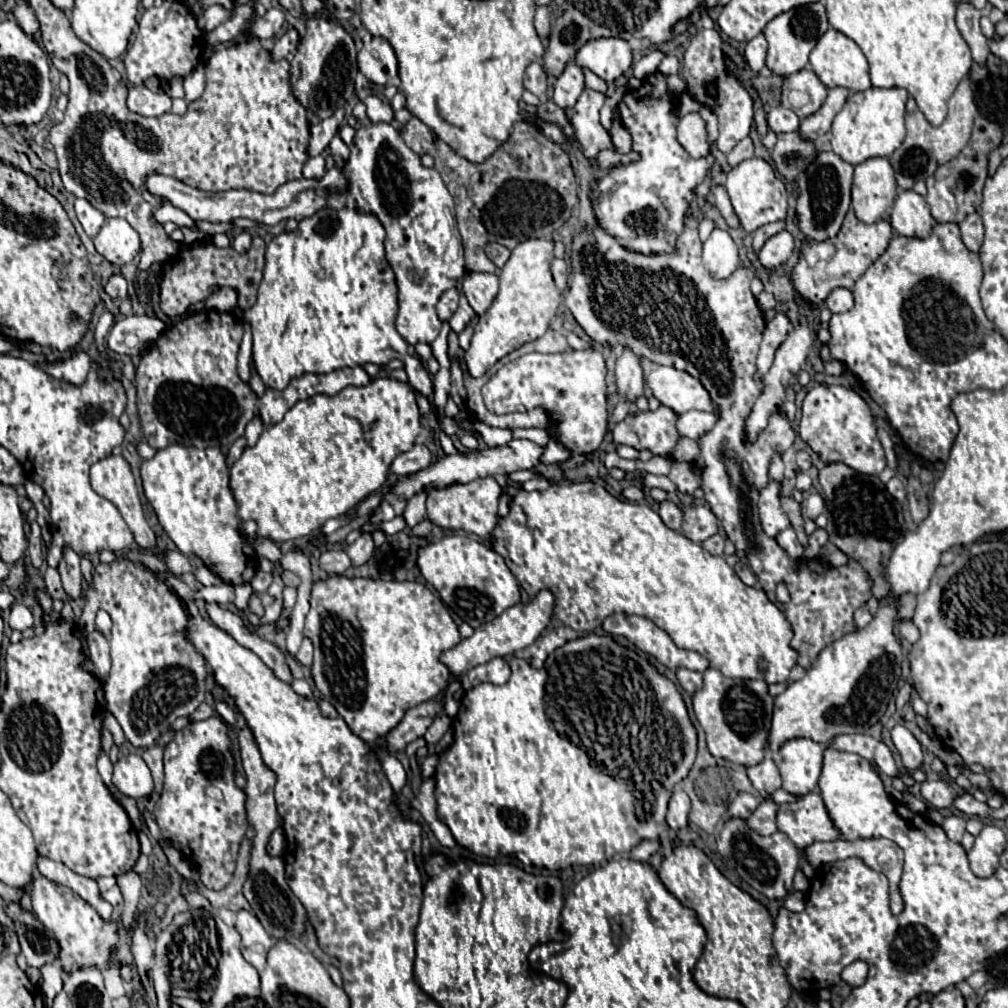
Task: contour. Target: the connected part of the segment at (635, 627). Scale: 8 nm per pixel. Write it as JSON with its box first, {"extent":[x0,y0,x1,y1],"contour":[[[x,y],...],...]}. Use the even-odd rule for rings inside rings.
{"extent":[603,614,709,670],"contour":[[[613,614],[605,618],[603,630],[609,636],[623,636],[631,644],[635,644],[641,652],[655,656],[667,668],[689,668],[689,670],[705,670],[709,668],[709,660],[693,650],[681,650],[673,644],[669,634],[655,626],[651,620],[643,616],[629,614]]]}

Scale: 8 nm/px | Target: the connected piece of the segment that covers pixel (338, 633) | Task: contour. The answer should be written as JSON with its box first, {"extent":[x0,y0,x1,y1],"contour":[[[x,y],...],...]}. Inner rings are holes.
{"extent":[305,576,461,744],"contour":[[[345,576],[313,586],[305,636],[315,646],[311,672],[317,690],[367,744],[379,744],[409,708],[447,688],[451,674],[439,656],[461,642],[441,598],[425,584]]]}

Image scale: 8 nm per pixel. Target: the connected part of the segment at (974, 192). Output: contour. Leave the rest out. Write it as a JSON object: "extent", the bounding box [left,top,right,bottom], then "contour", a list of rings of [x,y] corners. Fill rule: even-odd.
{"extent":[927,116,1003,224],"contour":[[[979,116],[973,126],[973,134],[969,144],[961,150],[959,156],[949,160],[947,164],[939,166],[933,176],[927,178],[927,204],[931,208],[931,216],[935,222],[955,222],[961,224],[965,216],[979,210],[981,204],[981,190],[989,176],[989,152],[999,148],[1003,142],[1003,130],[999,124],[987,120],[985,116]]]}

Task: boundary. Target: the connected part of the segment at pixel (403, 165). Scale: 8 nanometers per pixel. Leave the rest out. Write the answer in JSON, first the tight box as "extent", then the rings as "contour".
{"extent":[325,122,467,344],"contour":[[[381,122],[359,128],[349,150],[351,156],[343,166],[347,188],[329,194],[325,206],[333,210],[359,210],[363,214],[371,212],[379,218],[387,232],[385,260],[393,268],[397,284],[397,332],[407,344],[431,344],[441,330],[435,304],[467,272],[455,222],[455,202],[439,172],[425,168],[421,156],[389,124]]]}

